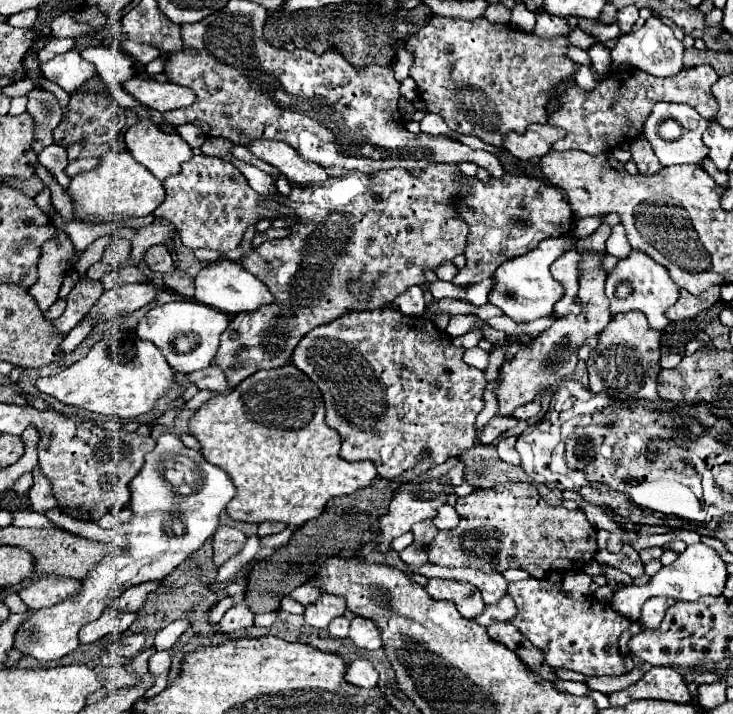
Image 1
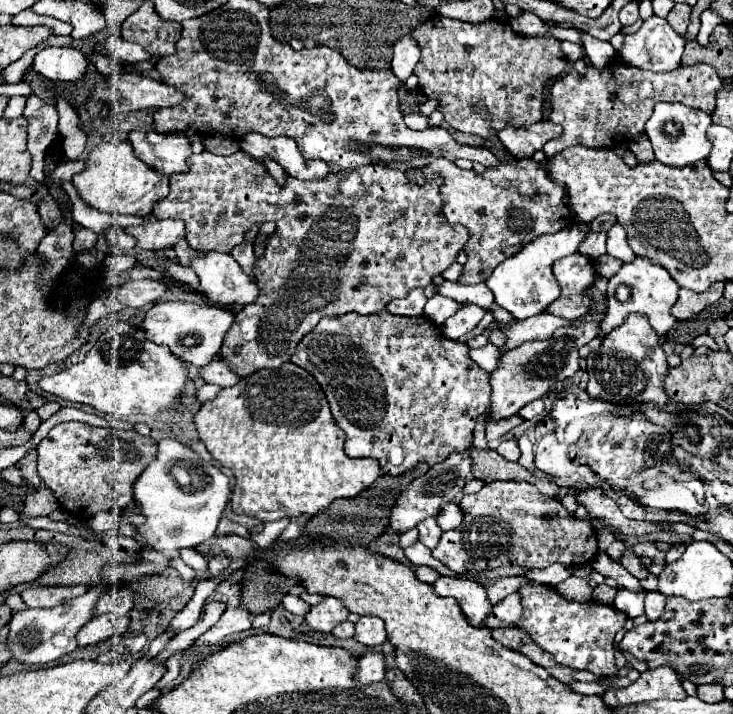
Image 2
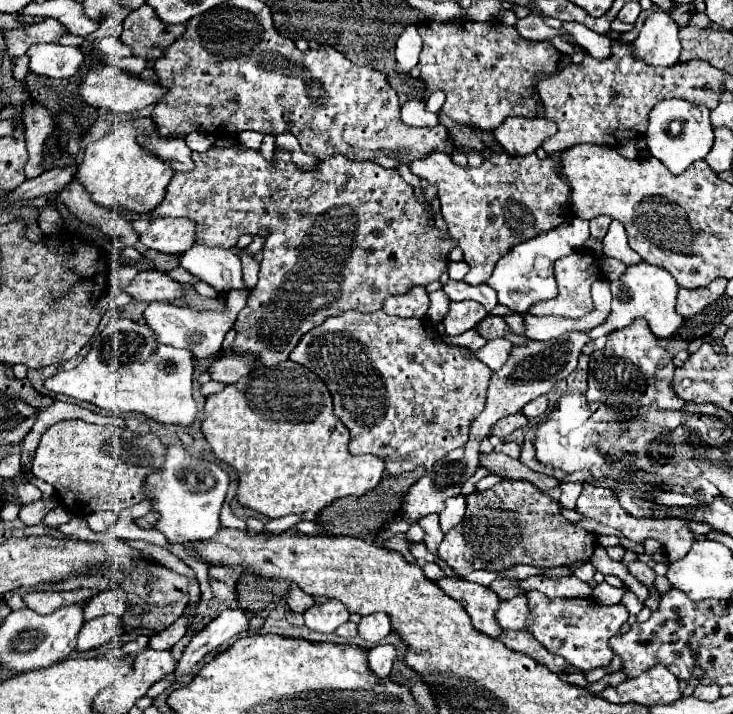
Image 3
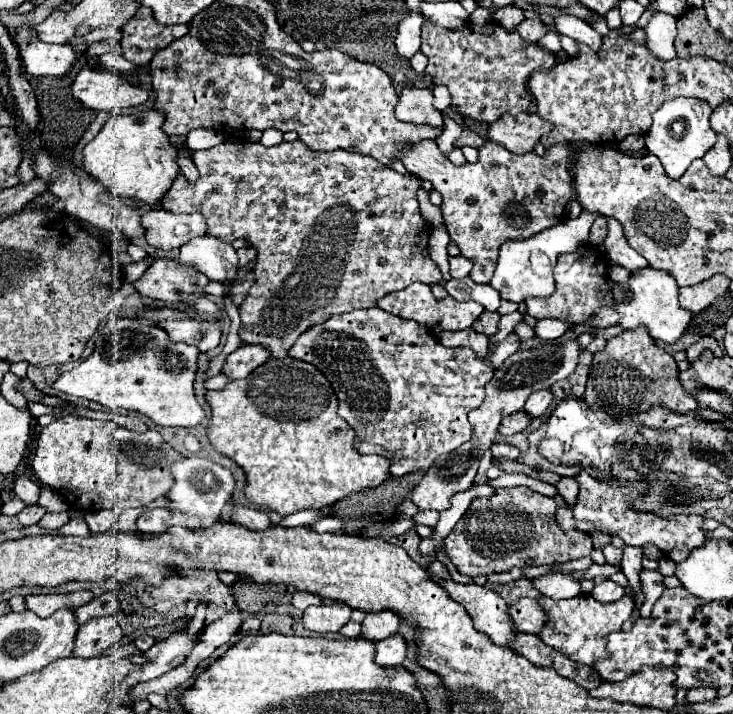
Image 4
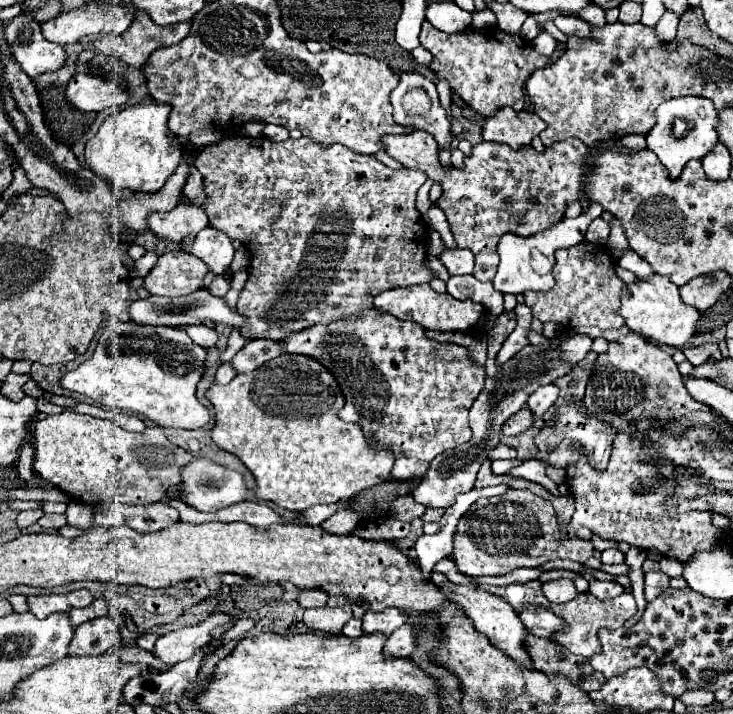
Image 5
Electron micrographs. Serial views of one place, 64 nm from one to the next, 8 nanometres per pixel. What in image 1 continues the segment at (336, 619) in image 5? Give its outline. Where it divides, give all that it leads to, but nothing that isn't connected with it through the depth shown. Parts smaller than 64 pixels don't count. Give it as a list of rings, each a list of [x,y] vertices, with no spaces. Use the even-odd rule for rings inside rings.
[[[322,592],[320,598],[314,602],[314,604],[308,604],[306,610],[304,610],[304,620],[308,626],[314,626],[314,628],[328,628],[328,624],[336,618],[336,616],[342,616],[346,610],[346,600],[342,596],[332,596],[328,592]]]

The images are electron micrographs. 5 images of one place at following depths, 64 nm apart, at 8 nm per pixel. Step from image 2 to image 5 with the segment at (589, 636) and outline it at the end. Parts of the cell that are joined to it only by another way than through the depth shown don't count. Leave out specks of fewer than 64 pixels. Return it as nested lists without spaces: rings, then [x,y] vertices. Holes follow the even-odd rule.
[[[586,592],[586,594],[578,594],[576,598],[572,598],[566,604],[550,604],[550,610],[558,618],[564,620],[564,630],[560,634],[554,634],[552,642],[564,646],[572,654],[592,658],[594,654],[600,654],[598,630],[600,628],[616,630],[616,628],[624,626],[624,622],[636,614],[636,602],[634,602],[634,596],[630,592],[624,592],[624,594],[620,594],[620,596],[612,598],[612,600],[598,600],[596,596]]]

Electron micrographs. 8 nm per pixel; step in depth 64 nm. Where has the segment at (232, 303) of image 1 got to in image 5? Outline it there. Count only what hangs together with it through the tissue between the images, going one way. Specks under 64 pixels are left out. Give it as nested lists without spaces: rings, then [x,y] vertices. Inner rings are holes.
[[[208,226],[204,228],[204,232],[198,232],[192,246],[182,248],[182,252],[200,258],[208,266],[208,272],[212,272],[214,276],[228,276],[236,250],[226,234]]]

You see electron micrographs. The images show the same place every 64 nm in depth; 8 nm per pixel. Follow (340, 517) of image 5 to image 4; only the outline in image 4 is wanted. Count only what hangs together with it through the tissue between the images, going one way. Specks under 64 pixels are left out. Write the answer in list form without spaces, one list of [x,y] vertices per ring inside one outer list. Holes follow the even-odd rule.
[[[324,516],[324,518],[316,520],[314,524],[310,524],[308,528],[314,530],[314,532],[340,532],[342,530],[342,522],[336,516]]]

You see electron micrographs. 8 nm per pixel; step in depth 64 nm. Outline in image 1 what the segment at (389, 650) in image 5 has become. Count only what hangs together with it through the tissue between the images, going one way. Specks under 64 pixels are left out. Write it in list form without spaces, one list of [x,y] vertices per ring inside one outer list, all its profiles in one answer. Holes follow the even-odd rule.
[[[354,660],[348,666],[344,680],[358,688],[374,688],[378,676],[376,676],[376,670],[372,668],[372,664],[368,664],[368,660]]]

